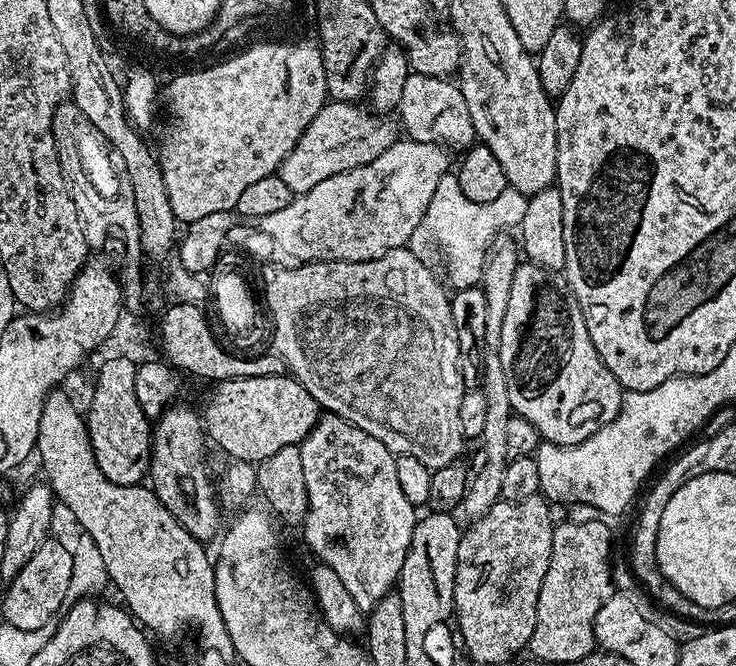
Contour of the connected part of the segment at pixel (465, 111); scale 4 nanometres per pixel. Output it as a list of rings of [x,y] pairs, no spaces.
[[[409,71],[406,86],[402,86],[398,120],[403,131],[404,128],[408,131],[405,132],[407,139],[420,143],[453,144],[459,150],[464,150],[476,140],[474,122],[470,122],[470,106],[466,106],[466,98],[462,98],[459,83],[443,76],[427,76]]]

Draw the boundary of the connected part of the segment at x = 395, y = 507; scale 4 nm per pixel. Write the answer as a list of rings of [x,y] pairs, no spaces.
[[[331,414],[321,415],[314,430],[310,430],[308,437],[299,445],[302,454],[302,470],[306,473],[306,492],[308,494],[308,513],[302,525],[304,540],[308,543],[309,550],[316,555],[315,559],[319,563],[330,566],[330,570],[334,570],[334,574],[338,574],[338,578],[342,578],[342,586],[346,586],[346,590],[350,590],[350,598],[354,598],[354,602],[358,602],[360,609],[367,614],[383,596],[397,587],[402,562],[406,562],[406,554],[410,550],[410,538],[414,534],[418,519],[417,509],[410,502],[406,502],[406,494],[402,494],[402,486],[398,482],[396,456],[378,438],[366,434],[366,430],[354,426],[349,420]]]

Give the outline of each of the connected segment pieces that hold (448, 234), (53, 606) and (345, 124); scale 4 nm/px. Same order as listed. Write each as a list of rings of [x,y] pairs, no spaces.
[[[449,172],[440,178],[411,243],[415,247],[426,246],[439,250],[453,289],[477,287],[483,281],[491,244],[496,237],[509,231],[508,228],[519,227],[522,218],[526,216],[527,205],[528,197],[511,186],[498,194],[493,202],[471,202],[462,192],[456,176]]]
[[[55,538],[44,540],[42,546],[34,550],[30,562],[26,562],[26,566],[22,566],[22,570],[18,570],[16,577],[5,587],[8,589],[4,592],[3,623],[14,626],[18,630],[48,628],[65,607],[70,590],[70,573],[73,571],[74,558],[71,547]]]
[[[332,100],[325,102],[322,110],[318,110],[314,122],[306,126],[302,138],[278,169],[282,182],[290,186],[293,194],[310,191],[318,182],[323,182],[334,174],[342,174],[343,171],[374,162],[387,147],[397,141],[398,124],[391,115],[377,114],[367,107],[359,108],[360,106],[356,102],[347,104],[341,100]]]

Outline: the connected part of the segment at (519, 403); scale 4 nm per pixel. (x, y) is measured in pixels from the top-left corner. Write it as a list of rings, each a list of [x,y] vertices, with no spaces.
[[[521,262],[516,267],[514,274],[514,286],[510,286],[510,303],[506,306],[506,318],[502,322],[502,338],[500,339],[500,361],[502,370],[506,370],[506,386],[510,390],[510,406],[513,413],[526,418],[528,422],[534,422],[541,441],[550,444],[577,444],[586,438],[590,438],[602,426],[614,422],[614,418],[620,413],[620,407],[624,401],[625,389],[610,374],[610,370],[602,362],[598,350],[594,350],[594,342],[590,342],[590,334],[586,330],[586,322],[574,294],[570,290],[567,279],[559,271],[551,268],[543,268],[531,262]]]

